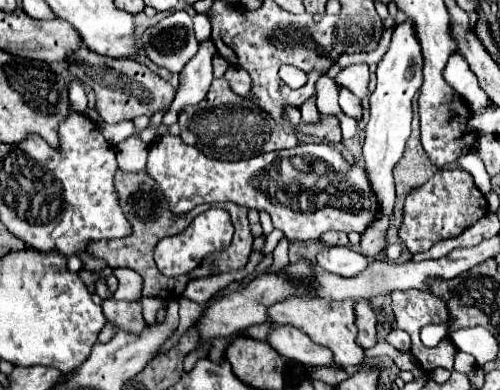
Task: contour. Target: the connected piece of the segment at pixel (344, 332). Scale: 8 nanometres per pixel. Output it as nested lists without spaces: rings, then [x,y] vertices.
[[[287,298],[277,302],[269,310],[269,320],[277,324],[291,324],[303,330],[315,344],[325,346],[333,352],[333,362],[339,368],[361,366],[365,362],[365,350],[357,342],[357,326],[355,326],[355,302],[351,300],[335,300],[327,302],[325,298]]]

